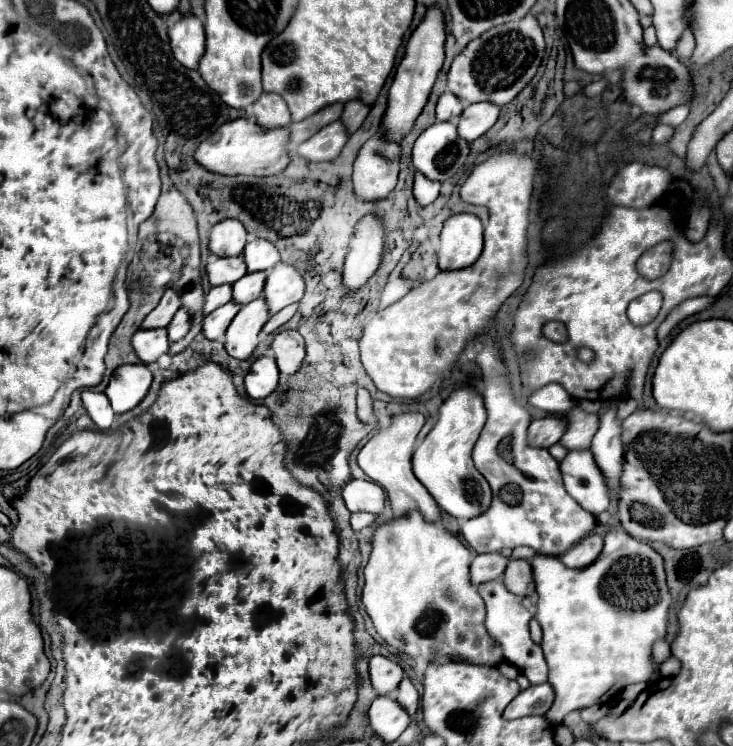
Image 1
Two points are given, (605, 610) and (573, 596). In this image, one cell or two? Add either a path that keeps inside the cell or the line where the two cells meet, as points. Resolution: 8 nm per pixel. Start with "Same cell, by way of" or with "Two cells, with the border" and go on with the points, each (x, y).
Same cell, by way of (589, 598)

